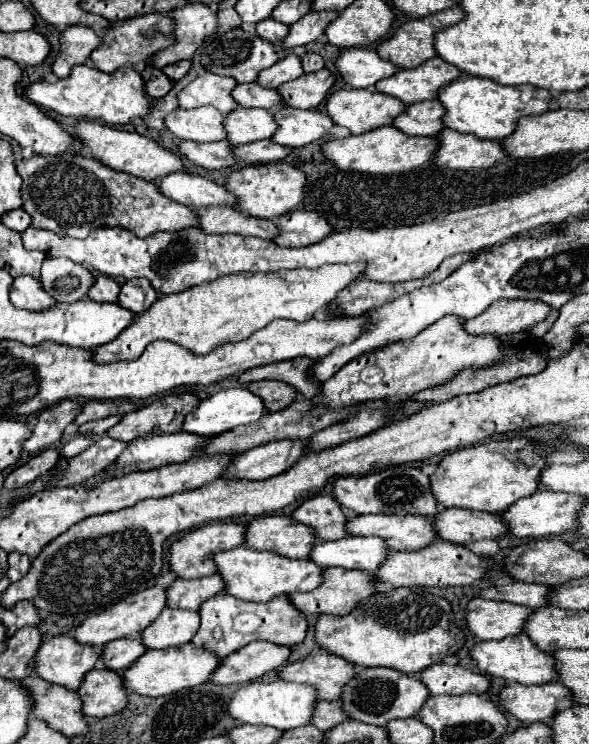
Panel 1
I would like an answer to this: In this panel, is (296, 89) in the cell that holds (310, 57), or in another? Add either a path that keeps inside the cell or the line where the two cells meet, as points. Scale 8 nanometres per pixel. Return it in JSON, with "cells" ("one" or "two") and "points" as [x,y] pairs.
{"cells":"two","points":[[304,73],[310,74],[311,72],[317,72],[317,70],[320,70],[324,67]]}

